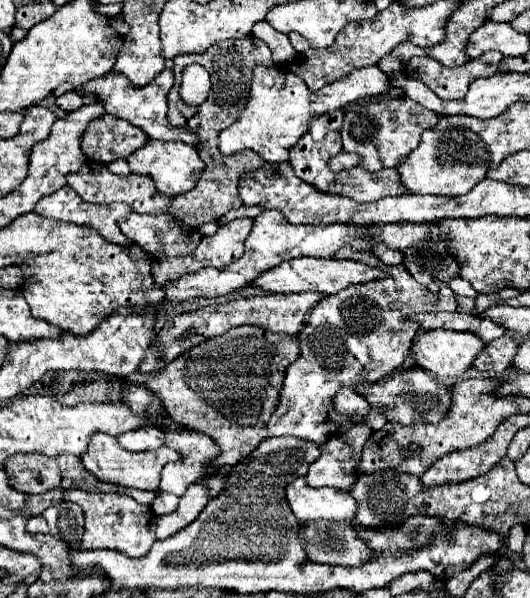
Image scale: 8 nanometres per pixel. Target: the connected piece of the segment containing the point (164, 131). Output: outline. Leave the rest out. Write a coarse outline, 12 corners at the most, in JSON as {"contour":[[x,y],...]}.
{"contour":[[166,68],[144,88],[108,72],[86,82],[108,114],[156,140],[198,146],[196,132],[166,120],[174,84]]}

